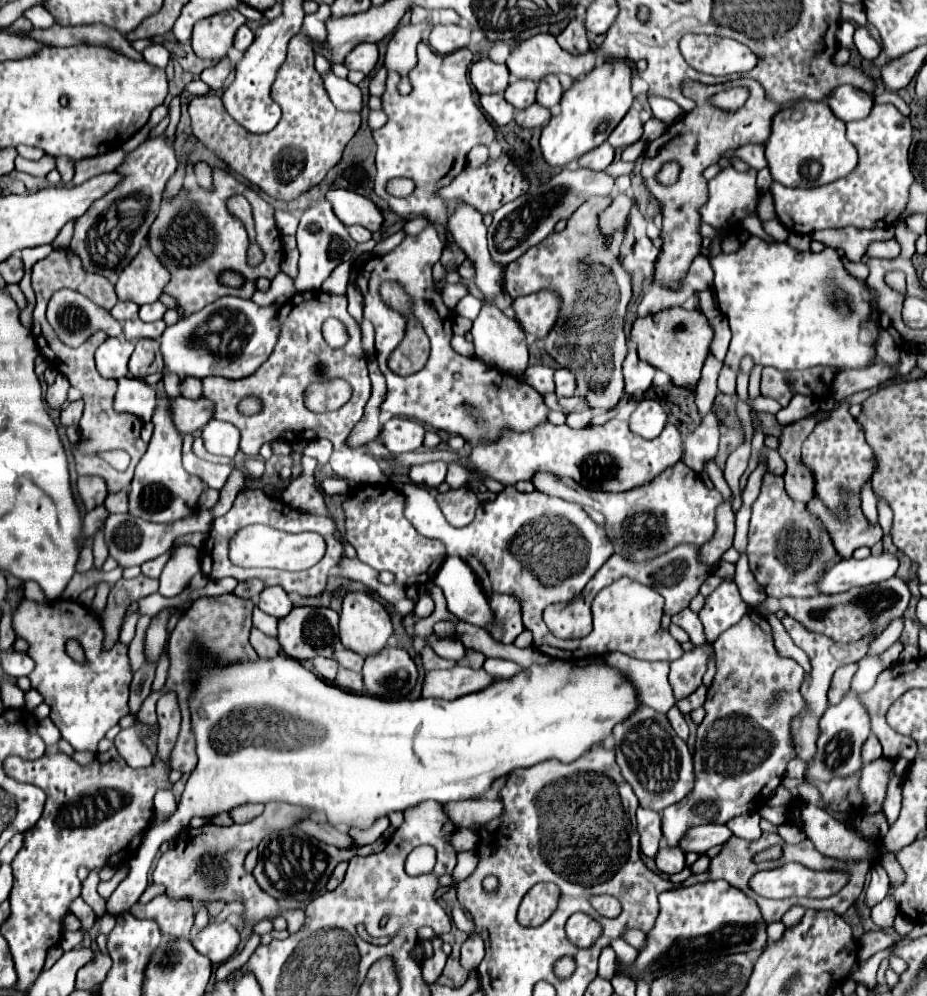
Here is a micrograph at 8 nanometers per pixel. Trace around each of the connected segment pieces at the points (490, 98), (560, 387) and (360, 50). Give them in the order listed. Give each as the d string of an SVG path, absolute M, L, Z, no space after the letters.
M503 93L495 95L481 95L481 107L483 111L495 121L495 125L503 127L513 119L513 107L503 99Z
M557 369L555 371L555 387L559 397L571 397L575 393L575 375L569 369Z
M363 43L363 45L357 45L343 61L343 65L347 69L353 69L353 71L363 71L365 75L375 67L377 63L377 45L375 43Z

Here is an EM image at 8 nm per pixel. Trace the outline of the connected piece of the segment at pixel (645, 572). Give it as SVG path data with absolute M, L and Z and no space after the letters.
M679 545L671 553L665 553L663 557L657 557L653 561L645 561L645 565L643 563L635 563L635 561L627 561L627 559L623 559L619 555L613 555L597 571L597 575L587 583L587 585L591 585L591 589L587 589L587 593L595 593L597 595L603 587L611 585L613 581L617 581L621 577L629 577L629 579L633 579L637 583L645 583L645 585L657 589L665 597L665 607L663 607L665 615L673 617L679 611L687 609L689 601L699 593L699 587L709 577L709 573L713 573L713 567L705 567L705 565L699 563L697 547L693 547L693 545Z

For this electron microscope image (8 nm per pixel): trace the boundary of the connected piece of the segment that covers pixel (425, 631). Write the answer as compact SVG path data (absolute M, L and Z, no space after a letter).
M419 617L419 619L415 621L415 633L413 633L413 635L415 635L415 637L419 637L419 635L427 637L427 635L431 635L431 633L433 633L433 629L431 629L433 623L435 623L433 617L427 617L427 619L421 619L421 617Z

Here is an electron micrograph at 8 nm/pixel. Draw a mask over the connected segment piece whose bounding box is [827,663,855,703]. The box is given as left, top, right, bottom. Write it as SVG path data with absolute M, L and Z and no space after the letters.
M855 663L840 667L835 671L827 693L828 703L837 703L843 697L843 693L849 691L853 675L855 675Z

